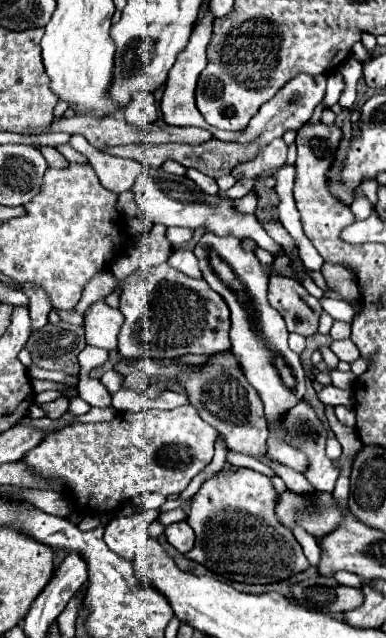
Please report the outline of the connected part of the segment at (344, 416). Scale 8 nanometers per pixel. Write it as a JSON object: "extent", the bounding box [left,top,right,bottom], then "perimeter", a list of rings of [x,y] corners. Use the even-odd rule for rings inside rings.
{"extent":[334,405,356,424],"perimeter":[[[338,405],[334,407],[334,412],[338,420],[340,420],[344,424],[351,424],[356,422],[356,415],[353,410],[350,410],[348,407],[344,405]]]}

